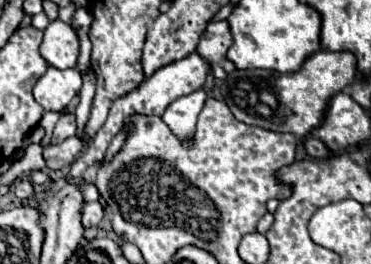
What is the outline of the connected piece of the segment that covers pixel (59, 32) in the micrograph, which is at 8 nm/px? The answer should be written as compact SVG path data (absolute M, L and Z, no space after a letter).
M51 21L45 29L41 55L55 69L75 69L79 59L79 37L69 23Z

